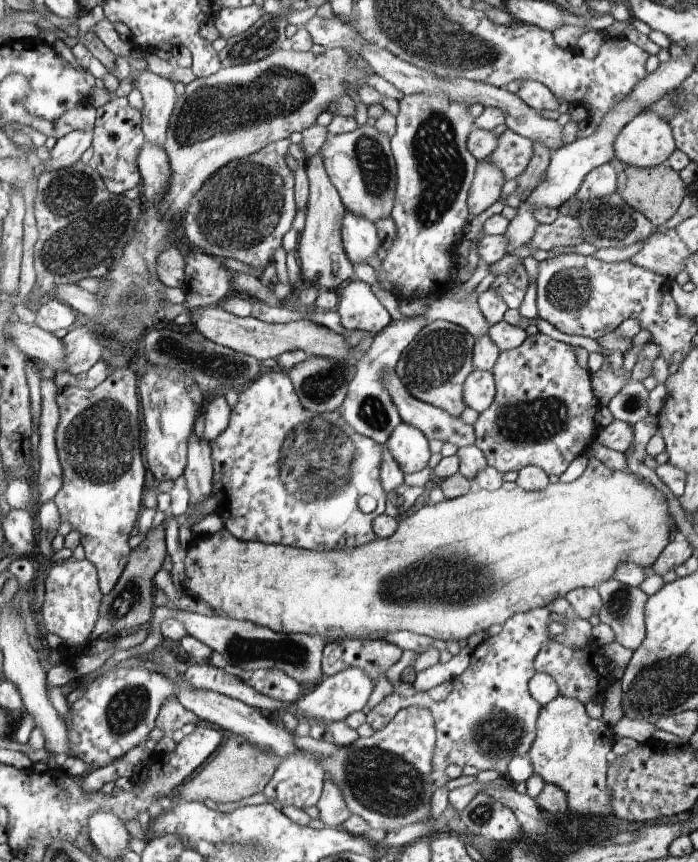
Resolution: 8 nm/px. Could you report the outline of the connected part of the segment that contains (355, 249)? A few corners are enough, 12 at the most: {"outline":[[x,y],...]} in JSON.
{"outline":[[349,211],[341,238],[352,265],[381,246],[375,224]]}

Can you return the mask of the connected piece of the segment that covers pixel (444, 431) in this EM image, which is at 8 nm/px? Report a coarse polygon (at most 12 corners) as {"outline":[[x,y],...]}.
{"outline":[[397,370],[384,386],[402,423],[428,441],[475,445],[475,429],[408,394]]}

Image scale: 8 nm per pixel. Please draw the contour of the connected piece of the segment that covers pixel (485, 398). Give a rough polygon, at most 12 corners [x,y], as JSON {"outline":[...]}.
{"outline":[[473,371],[464,382],[467,408],[486,412],[495,400],[491,371]]}

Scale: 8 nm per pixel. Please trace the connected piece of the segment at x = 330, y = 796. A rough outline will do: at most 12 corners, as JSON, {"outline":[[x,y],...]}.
{"outline":[[328,774],[316,804],[327,827],[351,817],[340,786]]}

